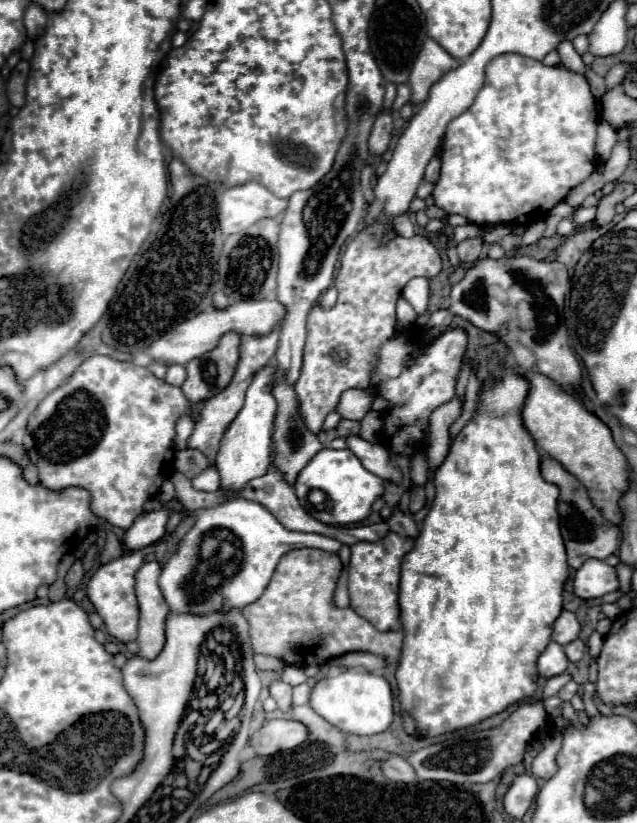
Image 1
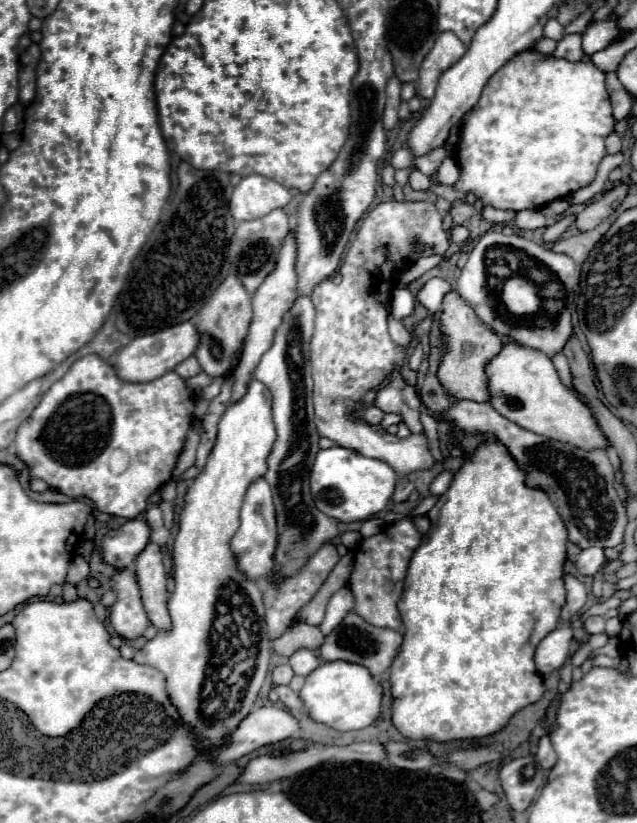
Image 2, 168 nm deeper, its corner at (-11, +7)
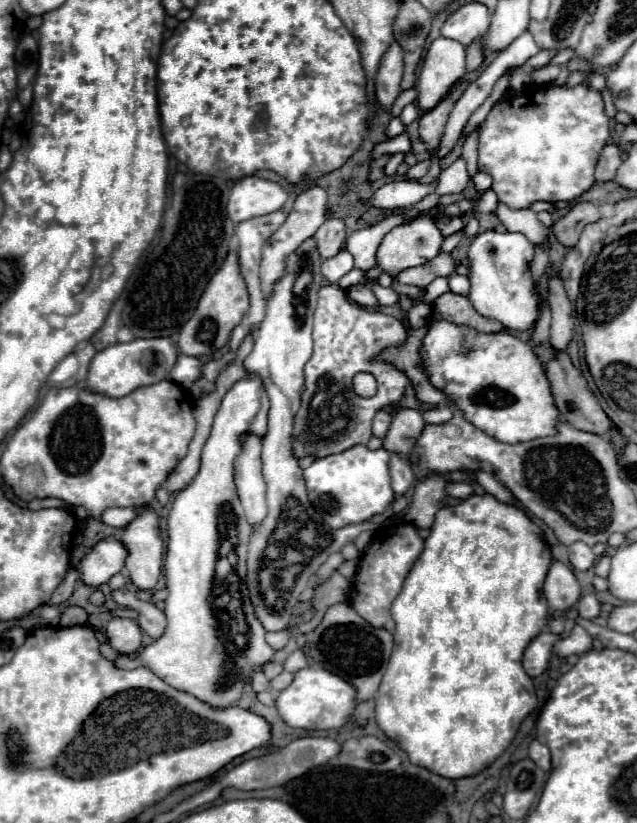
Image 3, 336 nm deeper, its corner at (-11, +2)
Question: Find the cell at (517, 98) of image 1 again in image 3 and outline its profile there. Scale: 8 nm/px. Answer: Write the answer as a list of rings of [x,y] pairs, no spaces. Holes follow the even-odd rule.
[[[587,84],[569,86],[545,86],[525,88],[521,94],[503,96],[489,112],[483,126],[479,126],[479,170],[493,178],[493,192],[499,202],[513,210],[529,208],[537,200],[559,202],[575,200],[593,186],[593,172],[603,146],[609,140],[609,118],[605,114],[605,104],[601,92],[589,88]]]

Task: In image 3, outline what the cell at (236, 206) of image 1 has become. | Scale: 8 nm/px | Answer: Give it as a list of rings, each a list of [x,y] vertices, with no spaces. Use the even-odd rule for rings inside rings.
[[[247,176],[231,188],[227,214],[237,224],[249,218],[265,216],[283,208],[287,200],[287,192],[269,180],[259,176]]]

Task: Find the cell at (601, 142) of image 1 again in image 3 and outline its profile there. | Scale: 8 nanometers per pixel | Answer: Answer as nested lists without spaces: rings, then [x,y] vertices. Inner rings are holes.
[[[607,144],[599,156],[599,164],[595,168],[595,182],[611,182],[621,166],[621,148],[615,144]]]

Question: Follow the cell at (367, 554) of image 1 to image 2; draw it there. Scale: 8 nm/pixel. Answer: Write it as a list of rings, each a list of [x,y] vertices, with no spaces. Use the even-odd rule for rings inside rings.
[[[401,519],[399,523],[385,527],[381,533],[363,539],[355,549],[355,567],[349,579],[349,589],[355,597],[355,613],[367,623],[377,627],[401,627],[401,617],[397,611],[397,601],[403,591],[403,581],[407,573],[409,559],[421,543],[421,533],[415,529],[411,519]]]

